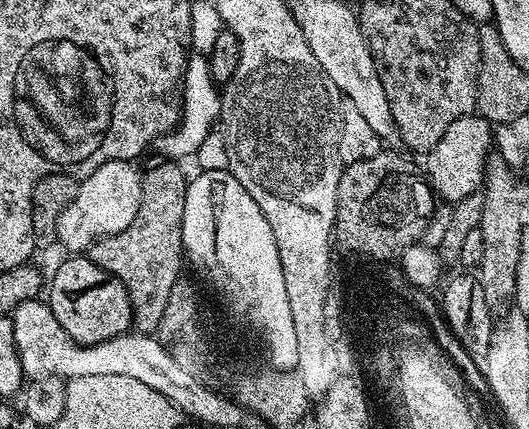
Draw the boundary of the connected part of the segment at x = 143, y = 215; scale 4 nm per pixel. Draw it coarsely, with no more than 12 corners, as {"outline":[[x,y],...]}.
{"outline":[[174,159],[143,172],[137,218],[86,256],[125,286],[155,334],[185,268],[189,183]]}

